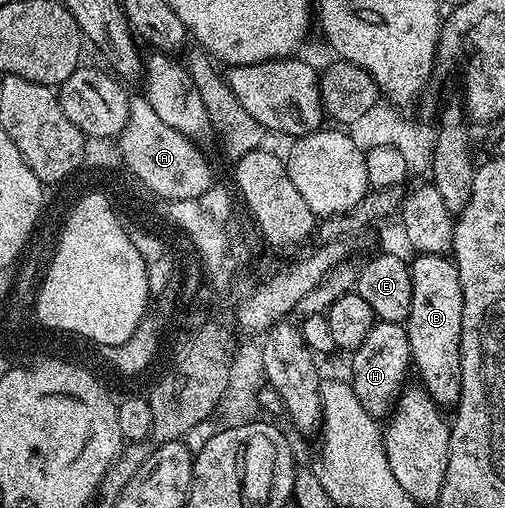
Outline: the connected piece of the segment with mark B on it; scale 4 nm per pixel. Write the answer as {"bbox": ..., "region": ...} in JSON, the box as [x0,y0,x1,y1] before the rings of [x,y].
{"bbox":[405,253,461,407],"region":[[[420,253],[414,259],[409,265],[413,295],[405,322],[413,369],[419,372],[423,388],[440,406],[454,407],[459,404],[461,391],[461,279],[450,256]]]}

